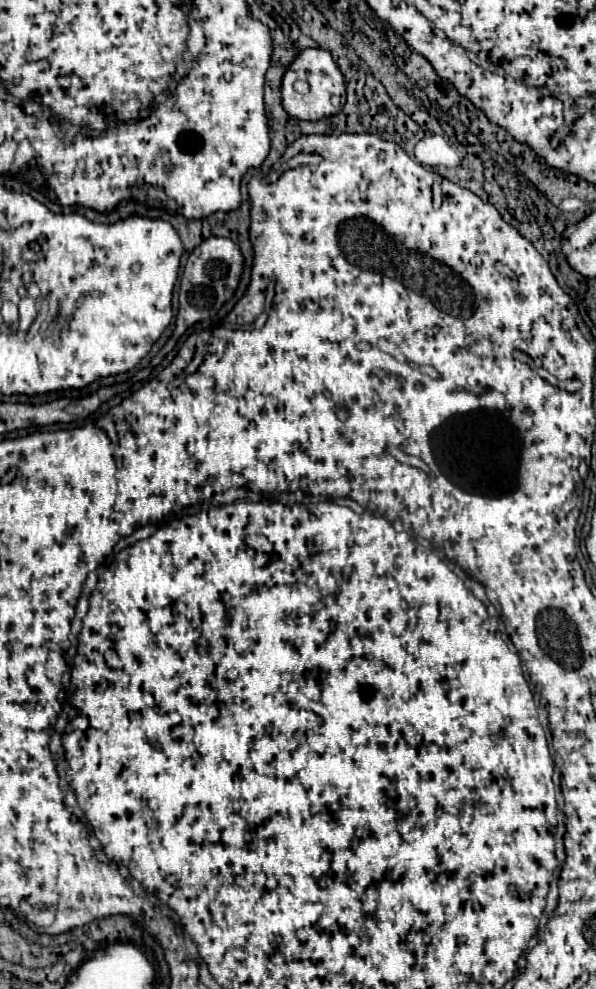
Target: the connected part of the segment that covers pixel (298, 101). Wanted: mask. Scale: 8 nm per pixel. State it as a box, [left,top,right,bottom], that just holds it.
[283,49,345,121]

